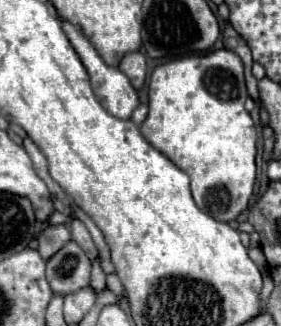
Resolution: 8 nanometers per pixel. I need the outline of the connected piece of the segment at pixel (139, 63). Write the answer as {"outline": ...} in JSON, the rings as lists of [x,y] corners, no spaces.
{"outline":[[[128,53],[118,67],[122,73],[126,73],[126,77],[130,77],[130,83],[134,85],[134,89],[140,89],[146,81],[146,57],[142,53]]]}

